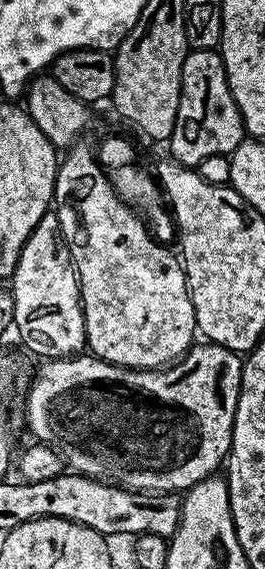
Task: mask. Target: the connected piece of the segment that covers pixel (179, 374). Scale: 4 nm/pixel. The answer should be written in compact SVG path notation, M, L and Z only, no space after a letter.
M195 344L178 359L177 362L157 370L129 370L123 366L114 366L93 356L54 356L34 374L30 382L30 391L26 394L26 422L35 434L37 441L54 447L61 455L63 463L73 473L83 474L85 478L94 478L98 482L109 482L112 486L124 486L127 490L139 492L185 492L200 480L211 477L214 470L227 461L232 440L232 428L236 416L236 404L240 396L243 359L235 351L213 344Z

